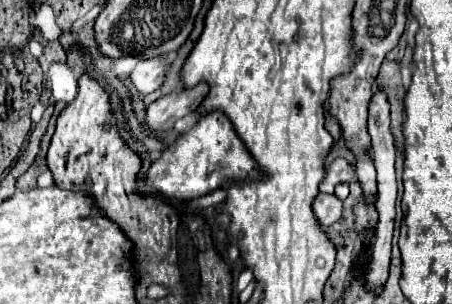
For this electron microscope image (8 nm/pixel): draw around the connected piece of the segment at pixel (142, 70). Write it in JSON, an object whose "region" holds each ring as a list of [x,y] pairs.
{"region":[[[161,57],[145,59],[133,69],[131,81],[141,95],[147,95],[147,93],[157,91],[165,83],[167,71],[169,71],[169,65],[165,61],[161,61]]]}

